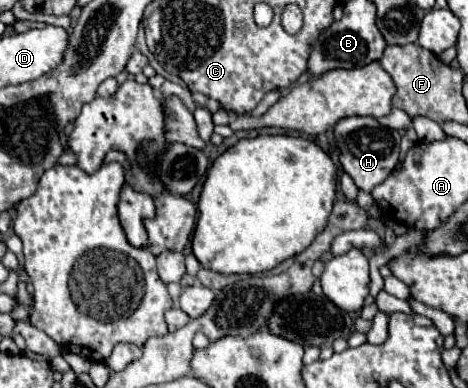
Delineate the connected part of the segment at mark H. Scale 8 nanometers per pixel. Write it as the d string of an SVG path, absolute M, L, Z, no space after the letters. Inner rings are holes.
M345 117L335 125L333 135L341 151L339 161L343 165L343 171L349 173L355 185L363 191L371 191L383 183L399 163L399 131L383 127L375 117Z

